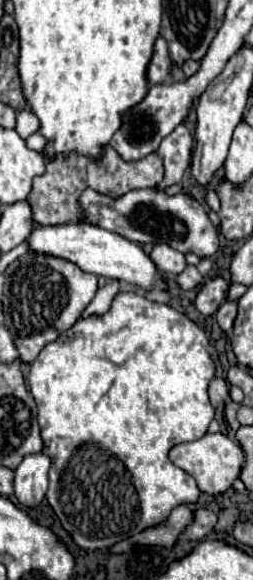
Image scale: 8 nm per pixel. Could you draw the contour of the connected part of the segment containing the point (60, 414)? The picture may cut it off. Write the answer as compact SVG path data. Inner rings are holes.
M120 292L116 296L116 300L112 302L110 312L106 312L104 316L78 320L70 330L62 332L56 342L46 344L44 350L38 354L38 358L30 364L28 384L30 384L32 398L36 400L36 406L38 406L38 422L40 422L40 432L42 432L42 440L44 440L42 452L52 460L50 474L48 474L50 476L50 488L46 492L46 498L48 498L52 510L56 512L56 516L60 518L62 528L72 536L76 546L80 546L84 550L110 548L120 540L126 540L134 534L144 532L144 528L164 524L164 520L168 520L170 512L176 506L196 504L200 500L202 492L196 486L196 480L190 474L186 474L182 468L174 466L168 458L168 452L176 444L202 438L208 432L210 422L214 420L214 408L208 400L208 384L214 378L216 366L214 366L214 361L208 352L210 346L208 341L209 339L206 338L202 328L198 328L188 316L180 314L172 306L150 302L150 300L146 300L138 294L132 294L132 292Z

